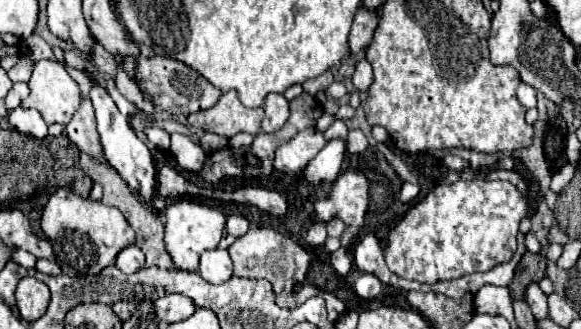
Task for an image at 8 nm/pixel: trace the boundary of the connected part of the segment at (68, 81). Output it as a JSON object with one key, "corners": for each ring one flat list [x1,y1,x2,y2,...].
{"corners":[[41,60,29,80,29,96,21,108,37,110,47,124,67,124,79,108,81,92,77,82,55,60]]}

